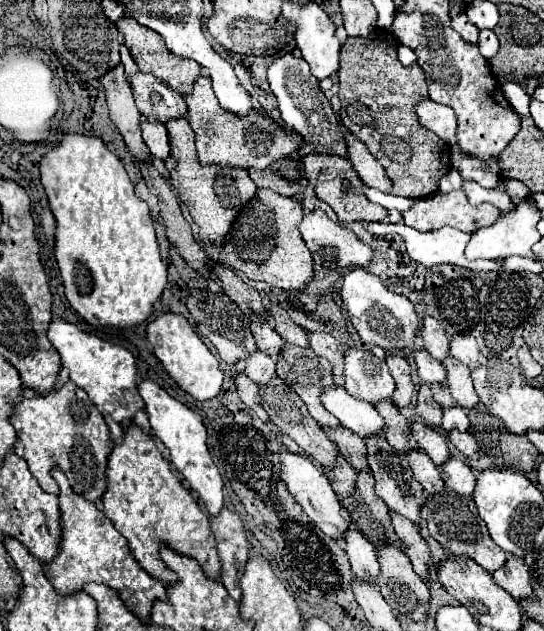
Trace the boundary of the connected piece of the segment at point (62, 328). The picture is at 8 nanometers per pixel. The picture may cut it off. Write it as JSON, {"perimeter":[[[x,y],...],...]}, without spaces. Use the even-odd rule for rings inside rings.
{"perimeter":[[[60,318],[50,322],[48,340],[58,350],[62,366],[70,372],[70,380],[82,390],[86,390],[88,398],[104,418],[112,416],[112,420],[118,424],[130,424],[136,412],[144,410],[144,400],[138,394],[136,360],[126,348],[100,340],[92,334],[86,334],[78,330],[74,324],[64,322]]]}

